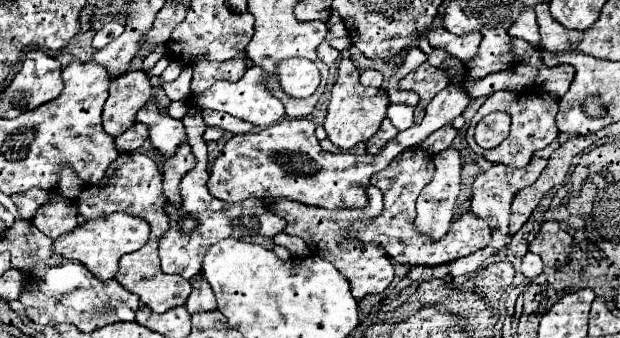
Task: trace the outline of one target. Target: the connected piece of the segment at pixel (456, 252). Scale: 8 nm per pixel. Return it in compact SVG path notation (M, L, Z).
M407 149L401 155L397 155L397 159L385 167L383 171L375 173L371 177L371 183L375 187L381 189L383 197L385 197L385 209L381 211L381 215L377 215L367 224L361 221L353 221L351 229L347 233L351 233L351 239L357 239L363 243L372 243L381 245L389 257L393 257L397 263L403 265L443 265L449 261L455 261L459 257L471 255L477 249L483 249L489 243L489 227L485 221L473 217L473 213L463 213L447 231L447 235L435 243L431 243L429 239L425 239L423 235L419 235L413 229L413 219L415 219L415 201L423 189L423 185L429 185L433 179L433 157L427 155L421 149Z

